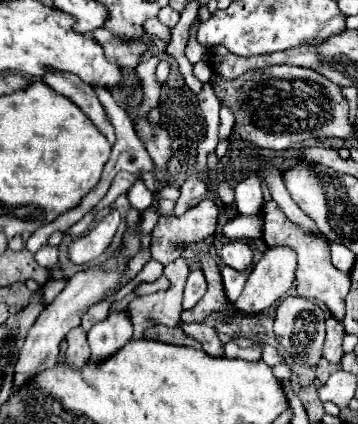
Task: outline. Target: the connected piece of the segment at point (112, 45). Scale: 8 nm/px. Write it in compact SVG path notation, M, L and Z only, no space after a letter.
M104 28L94 30L92 38L104 48L106 58L116 62L124 70L136 68L140 62L140 56L146 52L146 40L144 38L132 40L132 44L124 44L120 40L116 40L116 36L110 36L110 32L104 32Z

